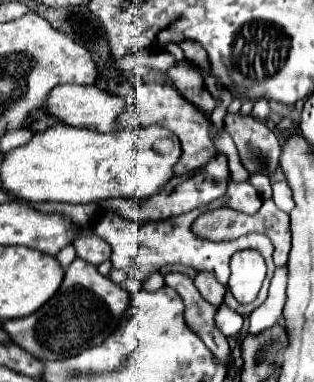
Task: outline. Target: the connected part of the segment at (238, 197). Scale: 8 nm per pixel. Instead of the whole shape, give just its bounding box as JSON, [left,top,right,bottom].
[210,180,261,214]

